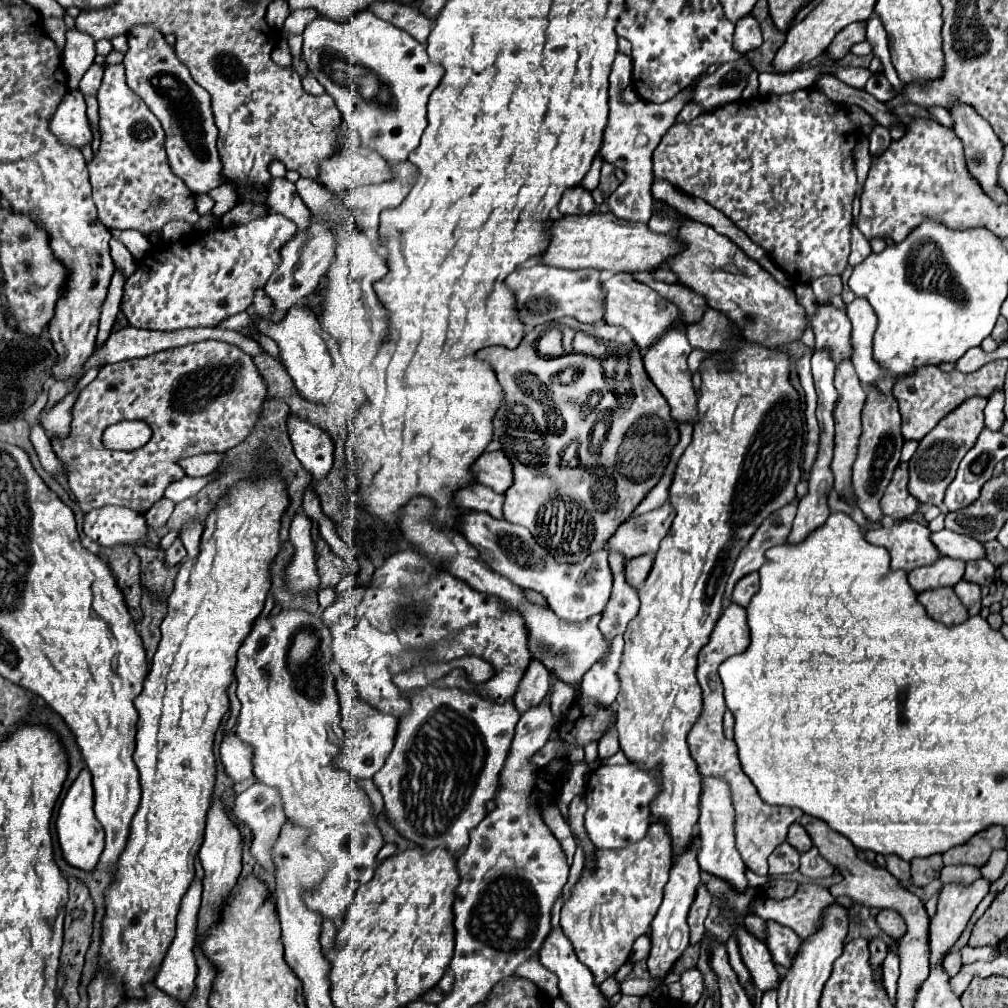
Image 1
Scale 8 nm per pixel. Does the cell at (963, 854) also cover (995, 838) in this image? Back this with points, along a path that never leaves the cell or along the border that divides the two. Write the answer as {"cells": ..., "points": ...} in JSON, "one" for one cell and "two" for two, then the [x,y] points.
{"cells":"one","points":[[977,846]]}

